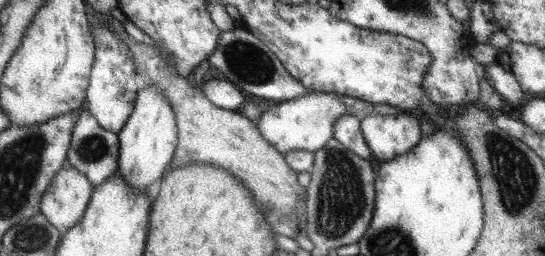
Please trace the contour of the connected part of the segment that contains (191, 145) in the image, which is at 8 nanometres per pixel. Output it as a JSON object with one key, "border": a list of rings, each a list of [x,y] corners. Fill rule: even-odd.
{"border":[[[105,16],[104,23],[107,24],[108,21],[117,32],[121,32],[122,41],[129,45],[144,86],[154,83],[166,97],[169,97],[174,113],[177,114],[178,147],[165,173],[195,163],[222,166],[246,185],[253,196],[254,204],[262,211],[274,233],[281,233],[293,239],[297,235],[306,236],[308,218],[306,188],[298,182],[298,173],[291,169],[284,154],[272,147],[262,136],[257,124],[244,115],[239,115],[236,110],[216,106],[204,91],[201,91],[201,87],[195,89],[193,83],[189,83],[189,79],[183,79],[183,76],[171,68],[170,62],[157,48],[133,39],[125,33],[124,25],[116,18]]]}

